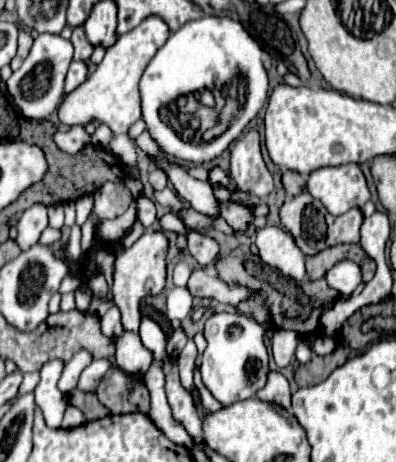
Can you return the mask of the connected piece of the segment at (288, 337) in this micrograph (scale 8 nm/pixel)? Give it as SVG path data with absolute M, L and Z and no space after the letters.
M275 330L273 338L271 338L271 346L273 346L273 358L277 362L279 368L285 368L291 364L291 358L295 356L295 350L301 342L301 336L293 330Z

